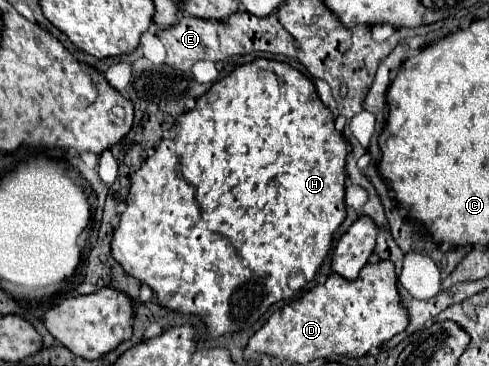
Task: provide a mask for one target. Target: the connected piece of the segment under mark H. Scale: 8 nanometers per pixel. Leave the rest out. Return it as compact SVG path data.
M255 59L237 67L231 75L213 83L213 87L197 99L195 109L177 117L175 125L169 129L169 135L157 145L155 153L145 159L139 171L133 173L131 189L127 195L127 209L121 213L119 225L113 231L113 259L123 267L125 275L149 285L157 295L159 305L185 315L199 315L207 325L207 335L213 339L251 327L273 303L293 297L295 291L287 285L291 275L301 273L307 281L313 281L317 269L331 249L333 233L345 219L345 159L349 143L341 133L335 131L333 123L333 115L321 103L313 83L291 65L269 59Z

